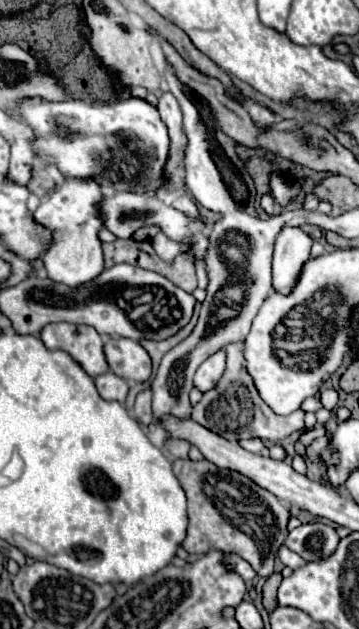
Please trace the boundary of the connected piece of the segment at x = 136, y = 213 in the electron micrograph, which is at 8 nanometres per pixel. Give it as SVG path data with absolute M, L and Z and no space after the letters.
M119 192L119 194L107 196L105 202L101 202L101 210L105 210L105 228L111 230L117 238L131 238L137 228L157 225L161 228L161 232L172 240L193 242L193 248L191 248L193 258L201 258L207 250L207 238L203 234L203 224L197 218L189 218L189 216L177 212L175 208L165 206L157 196Z

